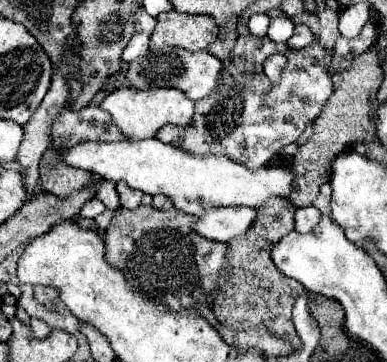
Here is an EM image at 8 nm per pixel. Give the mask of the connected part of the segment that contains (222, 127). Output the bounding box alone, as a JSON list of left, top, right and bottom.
[155,34,333,170]

